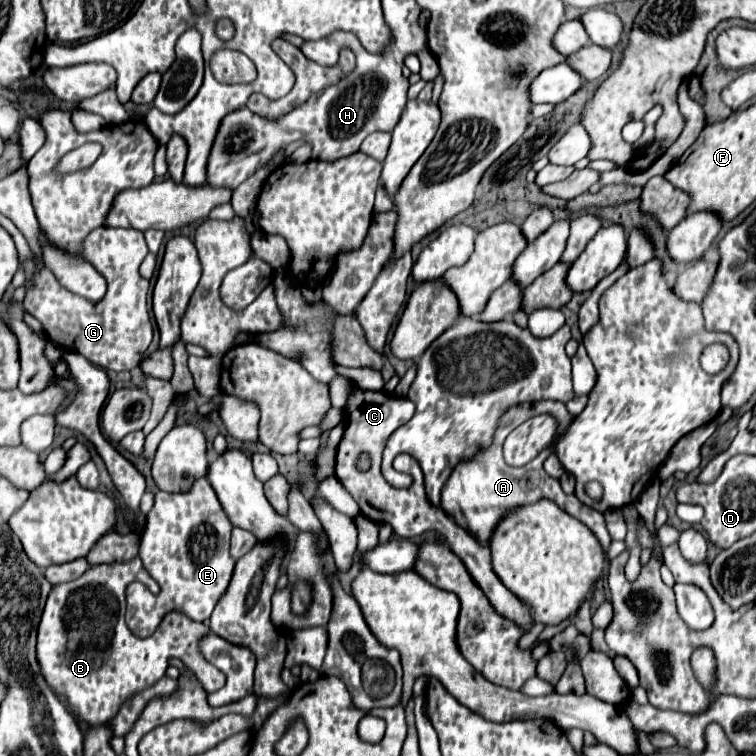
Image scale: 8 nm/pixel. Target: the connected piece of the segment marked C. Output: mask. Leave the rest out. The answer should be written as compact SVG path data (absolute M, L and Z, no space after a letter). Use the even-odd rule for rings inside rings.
M350 386L344 414L346 414L348 424L346 424L346 430L344 430L342 440L338 444L336 468L334 470L336 470L338 482L350 492L350 496L354 496L356 504L360 506L362 516L370 518L376 524L384 524L384 522L390 524L394 534L400 536L400 538L416 538L416 536L420 536L426 530L440 532L446 538L450 550L462 562L466 562L468 572L472 574L476 584L486 592L486 596L492 602L492 606L502 616L506 616L506 618L514 620L516 624L520 624L520 626L530 630L532 628L532 620L530 620L532 614L514 594L510 594L504 588L502 580L498 580L498 576L494 574L492 564L490 564L490 550L488 550L488 546L478 542L478 538L474 538L474 534L470 534L464 528L460 528L452 516L448 516L446 512L442 512L440 506L434 506L428 500L426 488L424 488L424 474L420 470L420 464L414 464L414 460L412 460L412 464L398 464L400 472L408 472L414 478L412 486L404 488L404 490L390 486L384 480L384 476L380 474L380 460L382 460L382 450L386 446L386 440L398 426L402 426L404 422L408 422L414 416L414 404L408 398L404 398L404 396L392 396L390 394L386 398L384 392L372 392L372 390L362 390L358 386ZM364 454L370 458L370 468L368 470L358 470L356 468L358 460Z

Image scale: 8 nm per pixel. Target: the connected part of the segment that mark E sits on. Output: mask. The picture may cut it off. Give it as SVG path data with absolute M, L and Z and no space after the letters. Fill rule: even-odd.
M206 478L194 480L190 492L176 492L176 496L174 494L170 496L168 492L162 492L162 490L156 492L156 502L146 516L146 526L140 536L140 554L138 556L140 556L144 568L148 570L148 574L160 584L160 594L154 596L140 582L132 582L128 586L128 590L126 590L126 602L128 602L126 624L134 632L134 636L138 636L138 638L150 636L156 630L162 616L170 610L180 610L194 622L204 622L210 618L214 606L218 604L218 600L222 598L222 594L226 592L226 588L232 580L232 570L236 564L228 552L230 530L232 530L232 524L226 518L220 502Z

